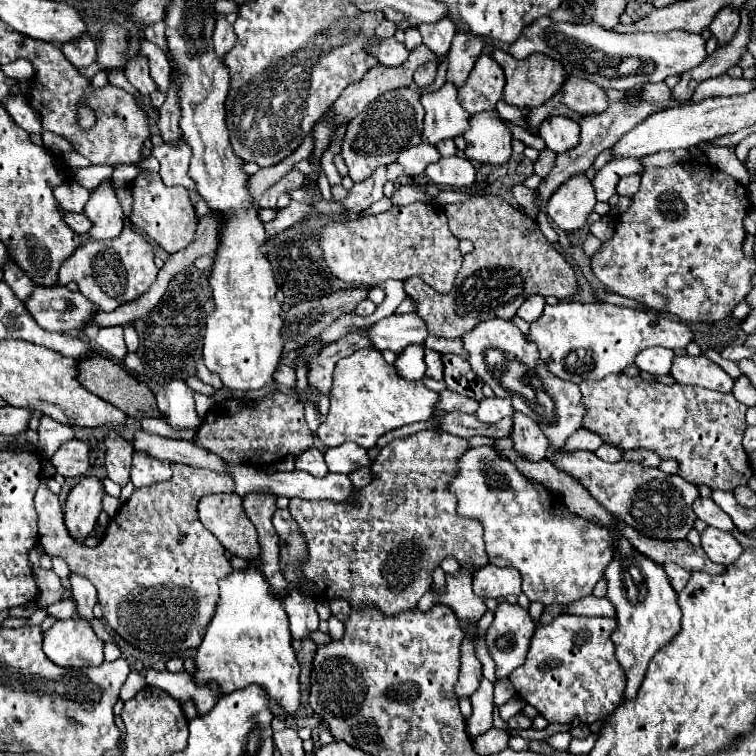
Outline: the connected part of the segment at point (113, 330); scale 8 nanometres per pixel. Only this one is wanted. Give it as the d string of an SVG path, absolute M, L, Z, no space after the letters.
M101 327L99 335L95 337L95 345L103 353L107 353L119 361L123 361L127 355L127 347L123 341L123 327Z

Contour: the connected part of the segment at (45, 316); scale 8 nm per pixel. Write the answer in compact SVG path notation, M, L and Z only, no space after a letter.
M63 285L37 287L25 301L25 307L39 327L57 333L83 331L93 323L93 315L99 311L95 303L89 303L89 299L81 295L81 291L69 291Z

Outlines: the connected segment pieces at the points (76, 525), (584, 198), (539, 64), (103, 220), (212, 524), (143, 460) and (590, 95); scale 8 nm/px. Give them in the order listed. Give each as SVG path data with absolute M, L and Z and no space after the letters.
M85 477L81 479L67 497L65 503L65 525L69 535L77 543L85 543L85 539L91 535L97 515L101 513L101 497L105 489L97 477Z
M575 175L553 193L553 199L547 203L547 213L559 229L571 231L583 227L595 203L597 199L591 181L587 181L585 175Z
M493 49L491 55L505 71L507 85L505 85L503 99L509 105L515 105L519 109L531 109L531 107L543 105L545 101L549 101L555 95L555 91L565 81L565 69L555 59L549 59L549 55L537 53L537 55L529 55L525 59L513 59L513 55L509 55L507 51L501 51L501 49Z
M107 179L99 185L95 193L91 193L89 203L83 211L93 227L87 233L87 239L117 239L123 231L123 211L115 197L113 183Z
M217 493L217 495L207 495L199 499L197 513L201 523L221 541L225 549L229 549L233 555L243 557L243 559L255 559L259 557L259 541L257 541L257 529L245 515L245 509L241 507L243 499L235 493Z
M135 451L133 467L131 467L131 481L135 487L147 487L169 479L171 479L169 461L161 461L151 455L145 455L145 451Z
M567 77L565 87L563 87L563 103L579 113L599 113L607 109L607 97L601 87L587 79L577 79L577 77Z

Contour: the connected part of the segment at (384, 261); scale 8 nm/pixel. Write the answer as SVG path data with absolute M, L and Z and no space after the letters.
M411 203L407 207L391 207L383 215L373 217L357 217L355 221L329 221L319 231L319 247L323 251L323 259L333 277L353 283L353 285L369 285L377 287L387 279L409 279L419 277L427 285L431 285L439 293L449 293L453 289L453 281L459 273L463 255L459 251L459 239L449 231L447 215L443 207L433 207L427 203Z

